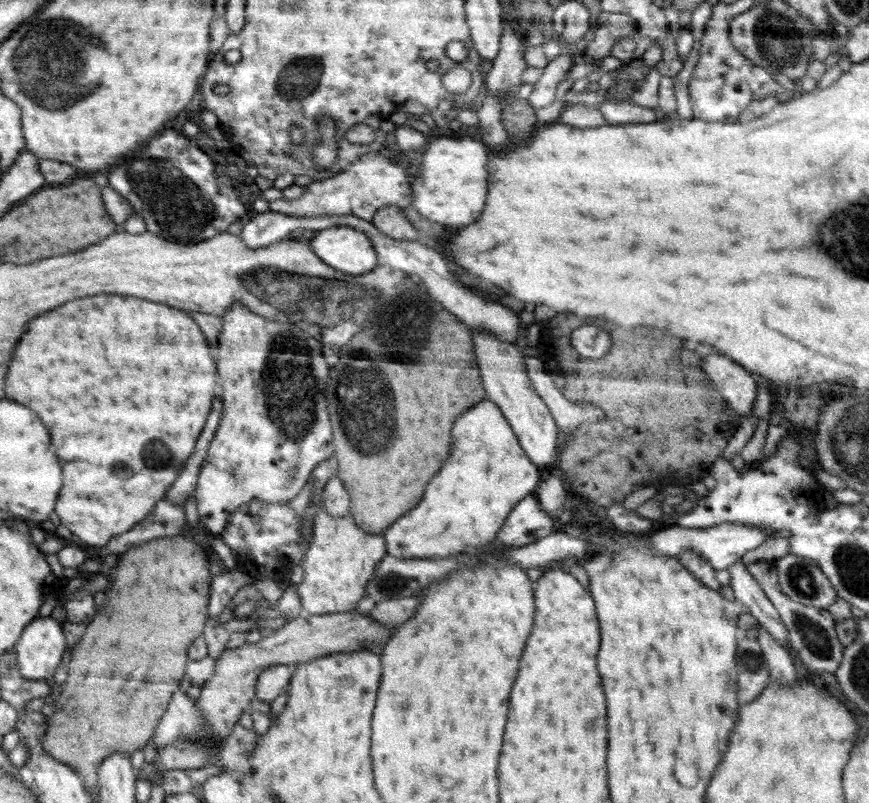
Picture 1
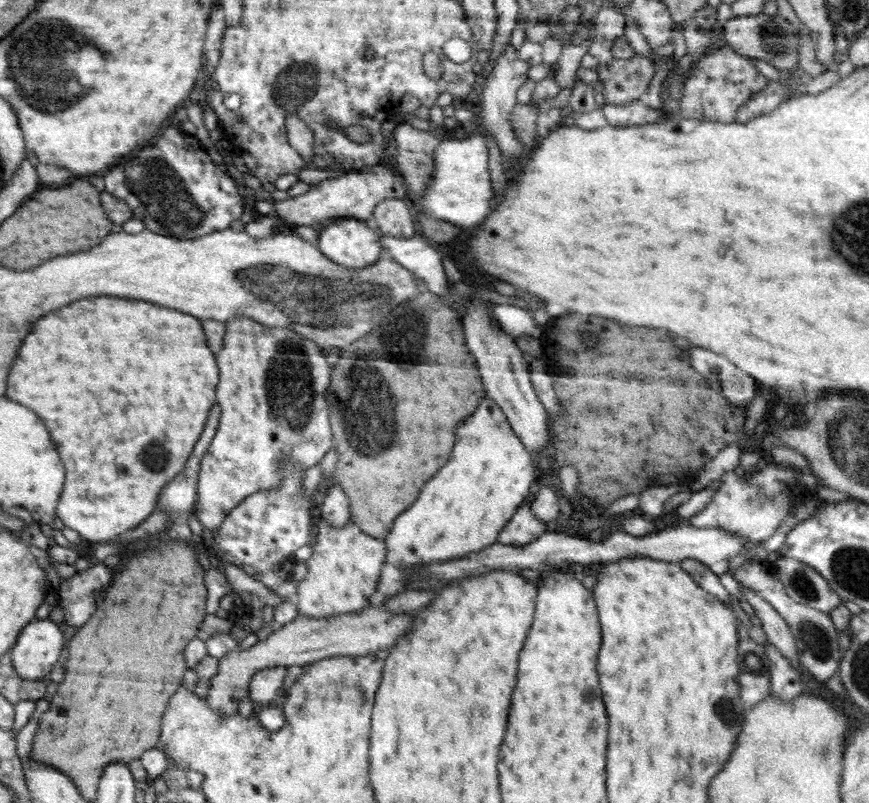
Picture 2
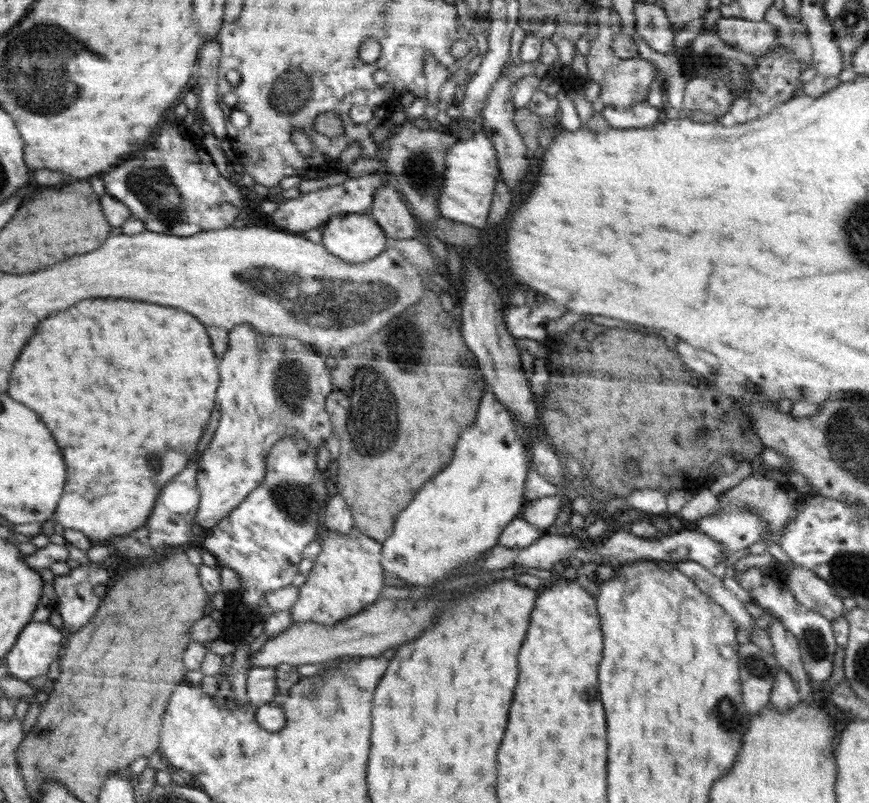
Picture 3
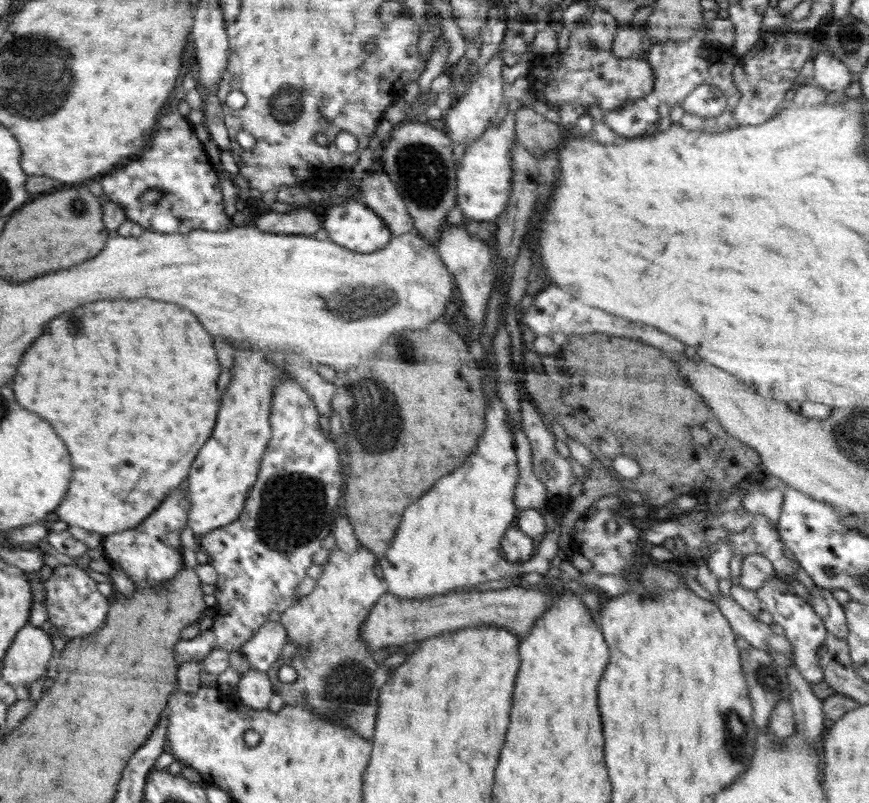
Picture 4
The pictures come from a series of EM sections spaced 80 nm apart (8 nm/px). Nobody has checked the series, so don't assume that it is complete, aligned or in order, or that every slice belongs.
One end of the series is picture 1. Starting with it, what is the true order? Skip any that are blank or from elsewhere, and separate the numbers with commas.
1, 2, 3, 4

